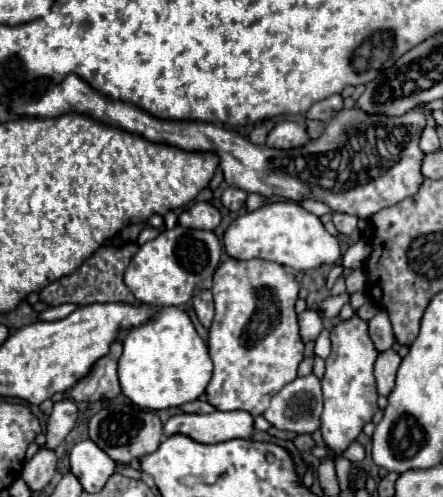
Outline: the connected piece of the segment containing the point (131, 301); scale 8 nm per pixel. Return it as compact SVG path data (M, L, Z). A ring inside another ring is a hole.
M125 243L121 247L101 247L97 249L75 273L61 277L53 283L49 283L41 293L41 301L47 303L49 307L57 307L63 303L73 303L73 305L85 305L85 303L127 303L127 305L137 305L139 301L133 297L133 293L127 289L123 281L123 273L131 261L131 257L137 253L139 245L137 243Z

